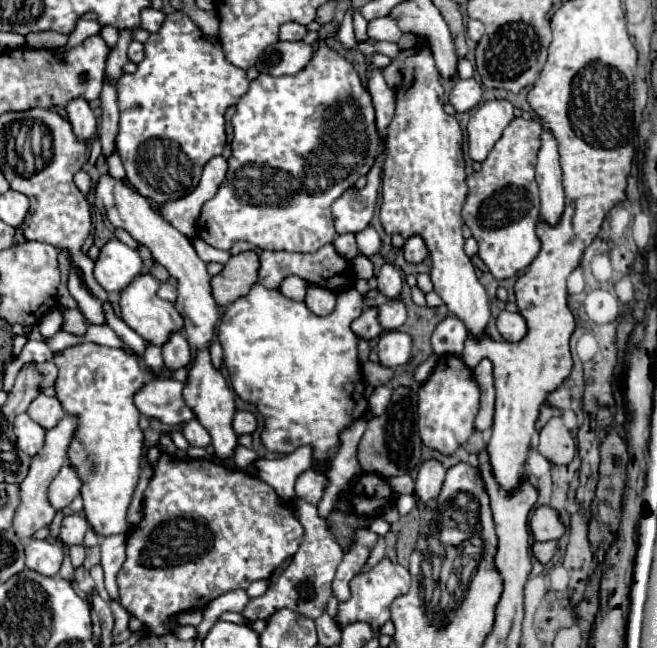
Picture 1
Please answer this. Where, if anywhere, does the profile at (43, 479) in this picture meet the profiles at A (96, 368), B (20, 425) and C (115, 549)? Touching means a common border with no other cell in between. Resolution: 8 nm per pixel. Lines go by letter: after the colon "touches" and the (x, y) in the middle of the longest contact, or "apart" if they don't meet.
A: touches (74, 434)
B: touches (42, 445)
C: apart

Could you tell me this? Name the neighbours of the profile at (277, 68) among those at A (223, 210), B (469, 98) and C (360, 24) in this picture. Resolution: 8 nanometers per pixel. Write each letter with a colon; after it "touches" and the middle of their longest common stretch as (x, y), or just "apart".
A: touches (289, 74)
B: apart
C: apart

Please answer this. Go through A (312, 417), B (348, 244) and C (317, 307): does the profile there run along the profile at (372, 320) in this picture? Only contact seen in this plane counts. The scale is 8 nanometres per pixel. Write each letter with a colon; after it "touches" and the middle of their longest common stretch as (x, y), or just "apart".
A: touches (352, 322)
B: apart
C: apart

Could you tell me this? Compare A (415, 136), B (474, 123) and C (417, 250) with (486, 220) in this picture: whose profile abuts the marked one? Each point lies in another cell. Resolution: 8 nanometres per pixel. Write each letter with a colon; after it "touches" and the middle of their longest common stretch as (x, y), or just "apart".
A: touches (466, 197)
B: touches (498, 139)
C: apart

